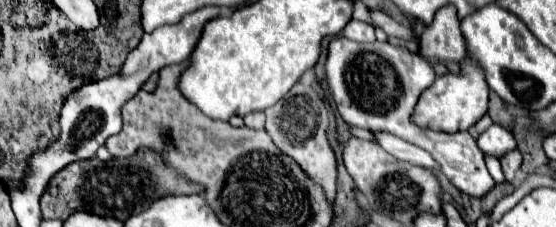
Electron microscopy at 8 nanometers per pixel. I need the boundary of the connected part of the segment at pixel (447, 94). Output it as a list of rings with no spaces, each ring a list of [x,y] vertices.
[[[467,56],[465,60],[459,62],[457,72],[445,72],[443,76],[437,76],[435,82],[421,94],[413,120],[417,126],[441,132],[469,130],[487,112],[487,100],[489,100],[489,86],[485,74]]]

